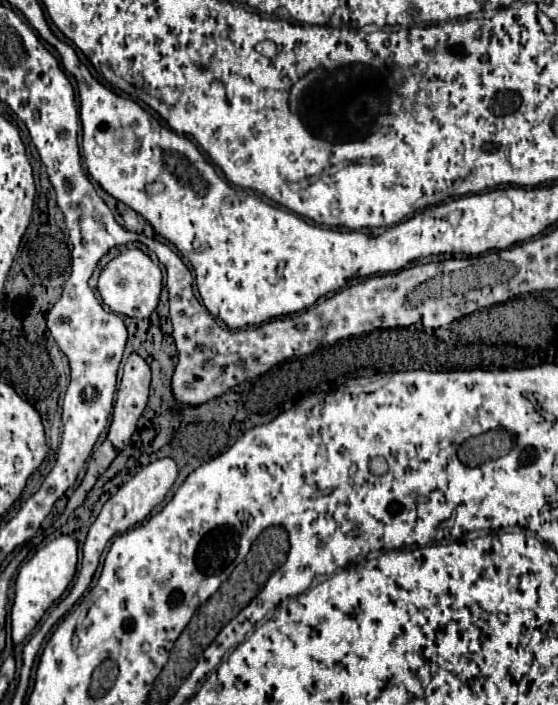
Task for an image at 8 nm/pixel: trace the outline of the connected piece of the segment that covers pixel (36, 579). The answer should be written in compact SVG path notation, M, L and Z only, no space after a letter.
M60 535L46 541L45 544L42 543L35 554L20 567L16 583L14 583L16 597L14 597L14 605L10 613L14 645L20 645L38 625L38 621L48 611L48 607L62 597L62 593L74 579L76 563L78 563L76 541L69 535Z

